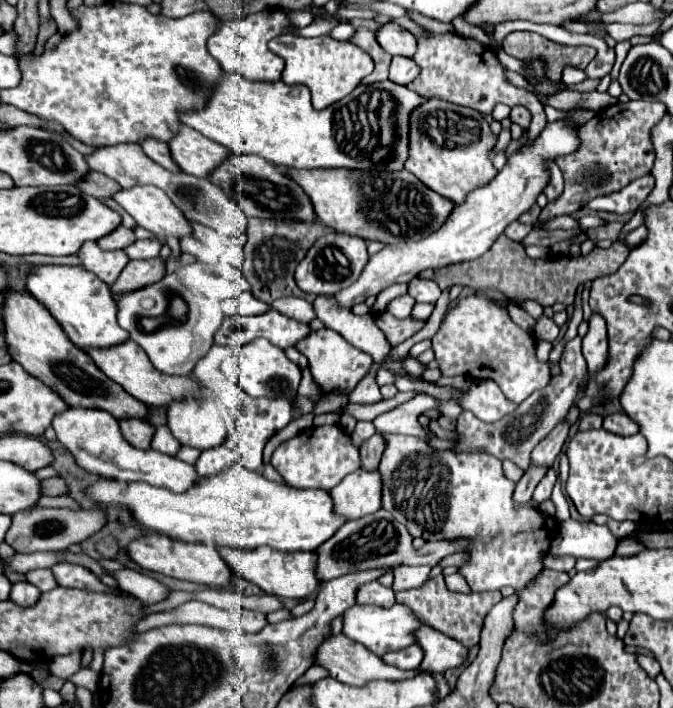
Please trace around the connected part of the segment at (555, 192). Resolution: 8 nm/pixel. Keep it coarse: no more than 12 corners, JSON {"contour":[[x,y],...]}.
{"contour":[[554,160],[546,162],[550,180],[544,188],[548,200],[562,194],[562,172]]}

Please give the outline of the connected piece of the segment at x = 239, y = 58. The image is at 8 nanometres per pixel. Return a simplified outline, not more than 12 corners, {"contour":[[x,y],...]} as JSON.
{"contour":[[276,8],[220,20],[208,52],[226,72],[274,82],[268,42],[290,26]]}

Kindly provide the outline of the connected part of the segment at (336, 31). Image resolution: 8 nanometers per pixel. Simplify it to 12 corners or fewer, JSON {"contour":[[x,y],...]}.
{"contour":[[336,24],[330,36],[346,40],[352,36],[352,24]]}

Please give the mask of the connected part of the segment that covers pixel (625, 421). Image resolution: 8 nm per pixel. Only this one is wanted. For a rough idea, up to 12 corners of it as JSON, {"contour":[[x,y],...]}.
{"contour":[[610,414],[604,428],[620,436],[640,432],[628,414]]}

